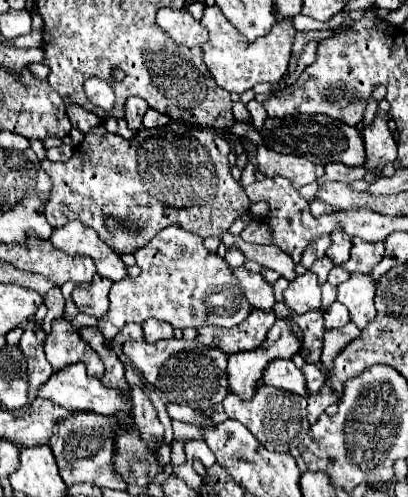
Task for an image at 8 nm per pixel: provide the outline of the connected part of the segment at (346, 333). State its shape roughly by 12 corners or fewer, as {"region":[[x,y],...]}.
{"region":[[353,323],[325,331],[321,363],[331,371],[337,353],[361,331]]}

